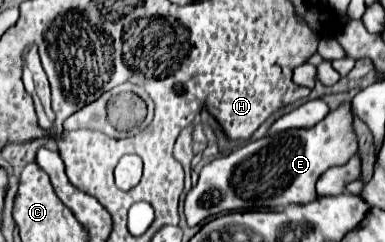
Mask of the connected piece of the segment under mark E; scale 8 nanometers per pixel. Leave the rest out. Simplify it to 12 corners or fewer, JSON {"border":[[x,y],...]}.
{"border":[[349,106],[205,164],[187,226],[313,202],[357,150]]}

